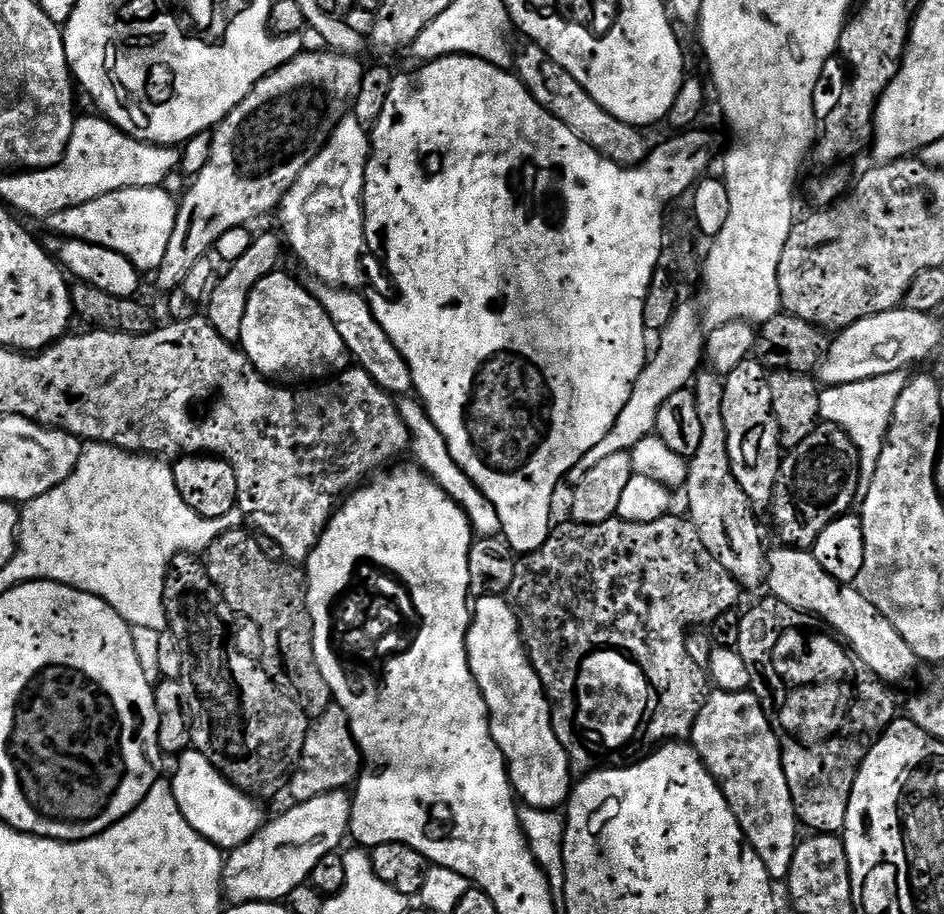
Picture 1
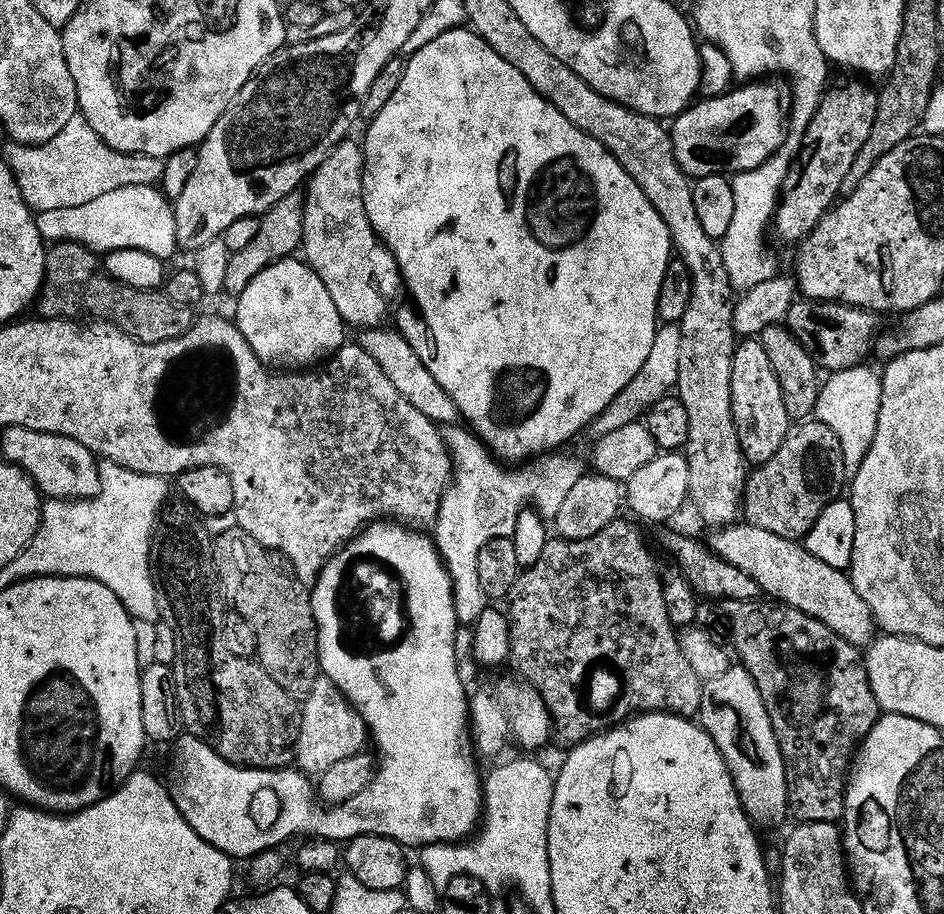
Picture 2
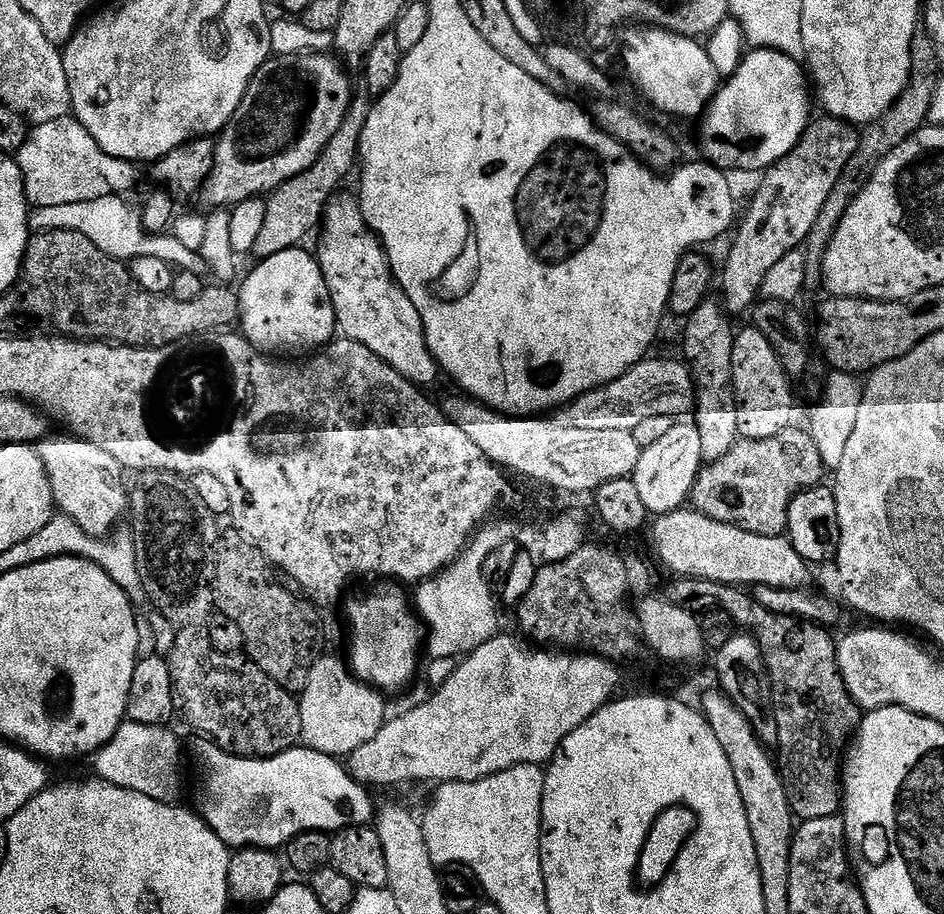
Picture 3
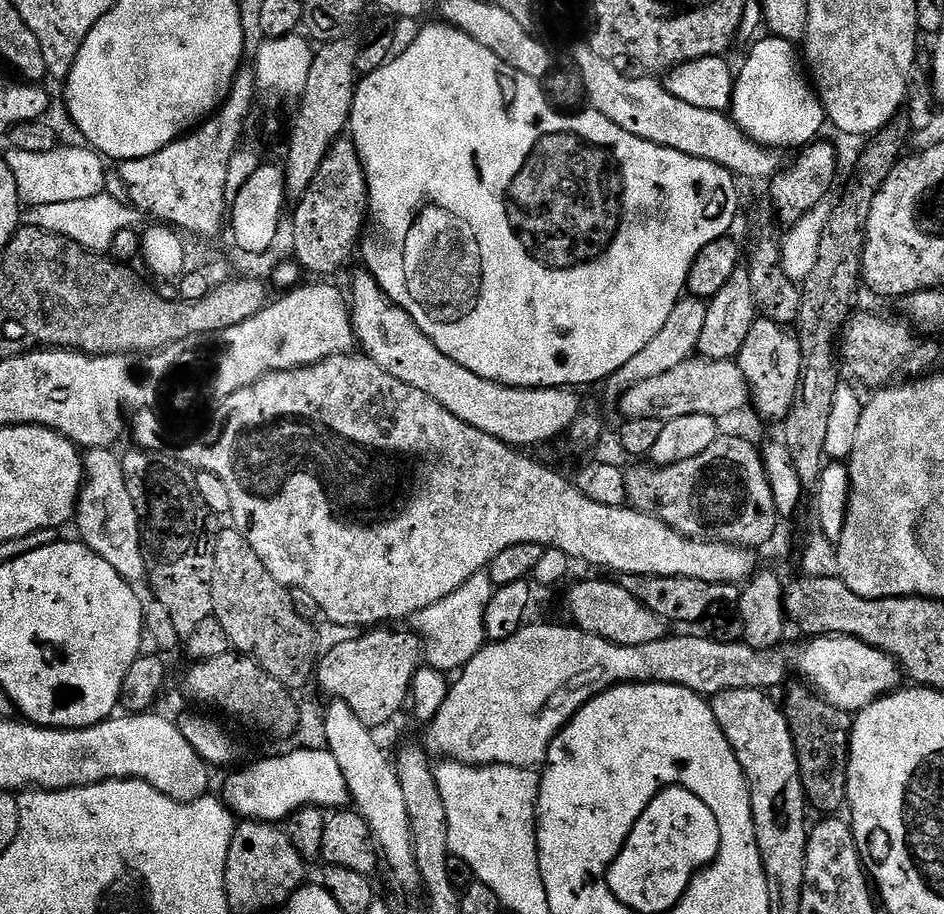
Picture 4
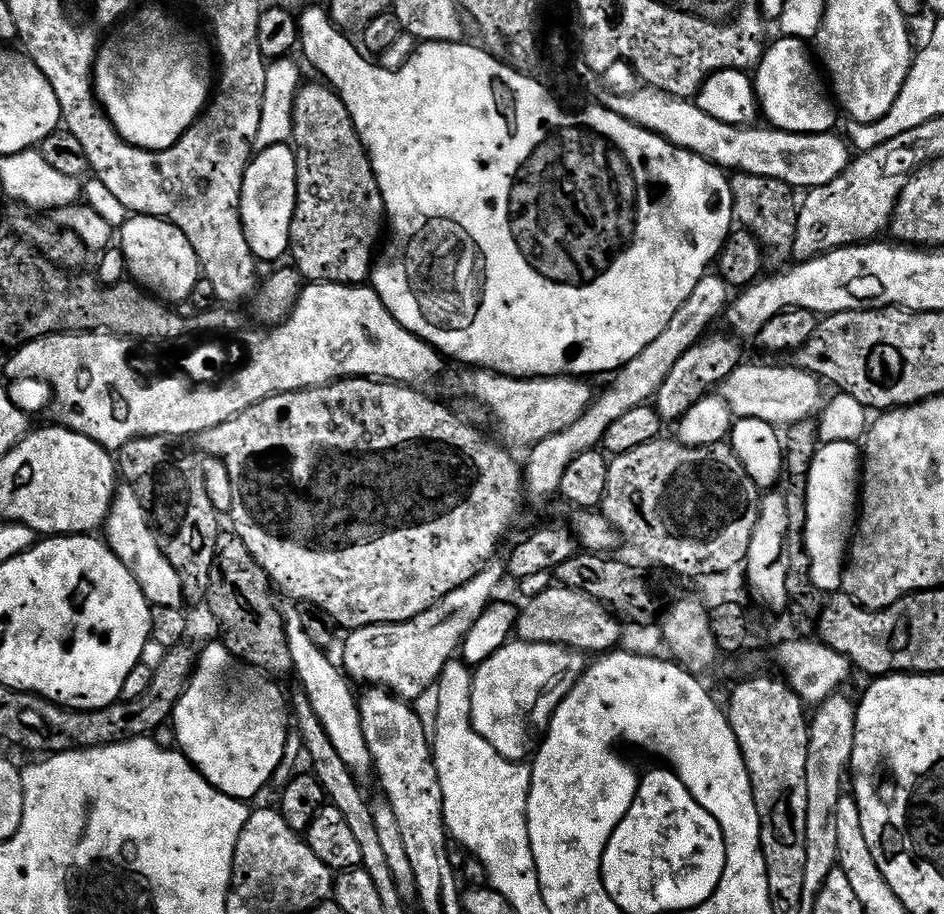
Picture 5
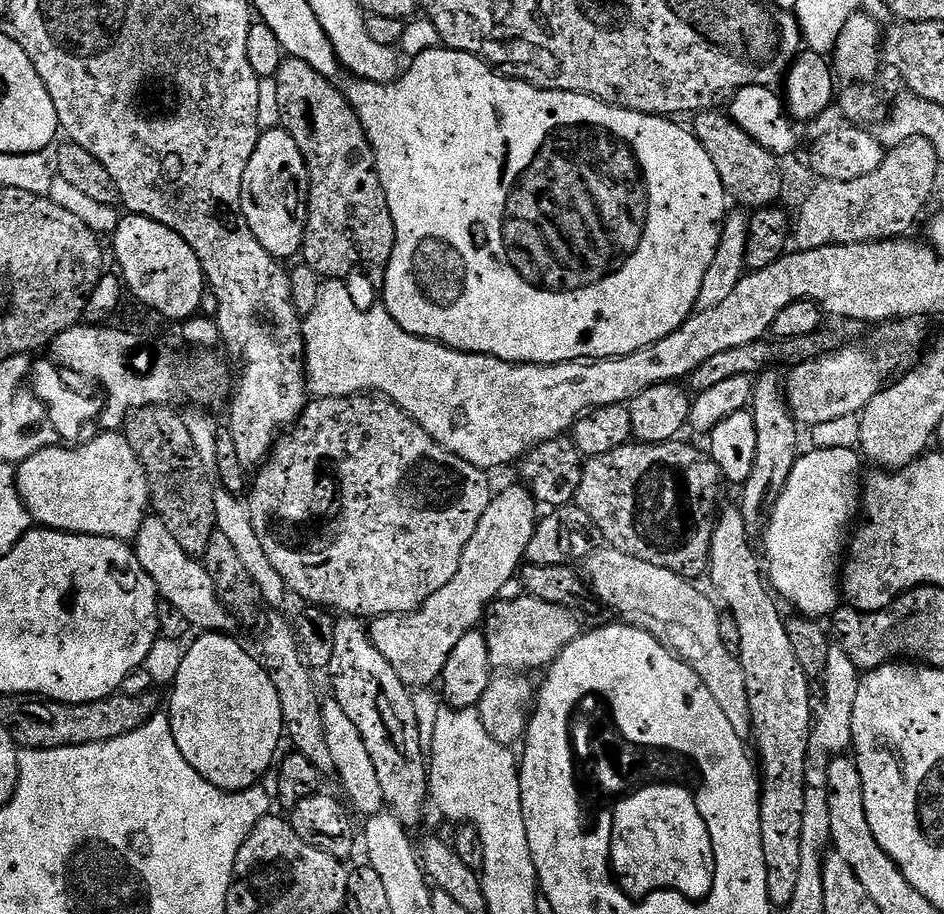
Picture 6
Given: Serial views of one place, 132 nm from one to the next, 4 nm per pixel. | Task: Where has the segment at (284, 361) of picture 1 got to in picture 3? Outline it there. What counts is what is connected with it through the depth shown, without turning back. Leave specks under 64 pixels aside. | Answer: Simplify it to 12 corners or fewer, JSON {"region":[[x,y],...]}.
{"region":[[270,254],[238,288],[242,335],[265,354],[337,335],[319,259]]}

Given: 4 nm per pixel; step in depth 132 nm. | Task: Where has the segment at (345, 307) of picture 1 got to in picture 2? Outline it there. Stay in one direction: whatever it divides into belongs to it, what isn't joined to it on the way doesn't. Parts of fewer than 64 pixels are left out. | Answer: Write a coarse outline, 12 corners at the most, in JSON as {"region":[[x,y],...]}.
{"region":[[361,331],[360,347],[421,414],[460,424],[450,394],[400,331]]}

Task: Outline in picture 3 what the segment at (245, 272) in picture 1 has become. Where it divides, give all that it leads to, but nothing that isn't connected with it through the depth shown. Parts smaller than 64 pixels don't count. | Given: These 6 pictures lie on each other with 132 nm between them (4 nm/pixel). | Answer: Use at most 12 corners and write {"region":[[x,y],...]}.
{"region":[[349,111],[318,162],[267,197],[260,260],[301,247],[357,167]]}

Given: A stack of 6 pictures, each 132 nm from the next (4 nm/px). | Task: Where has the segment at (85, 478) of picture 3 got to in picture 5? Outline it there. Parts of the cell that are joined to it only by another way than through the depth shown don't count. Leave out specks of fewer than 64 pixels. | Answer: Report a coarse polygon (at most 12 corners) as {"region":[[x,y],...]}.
{"region":[[117,487],[102,532],[149,604],[185,607],[138,494]]}

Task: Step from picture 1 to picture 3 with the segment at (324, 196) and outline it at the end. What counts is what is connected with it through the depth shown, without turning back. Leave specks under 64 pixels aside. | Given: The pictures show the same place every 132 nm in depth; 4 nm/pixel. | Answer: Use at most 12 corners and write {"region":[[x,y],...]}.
{"region":[[359,199],[324,210],[318,251],[343,339],[413,384],[438,365]]}

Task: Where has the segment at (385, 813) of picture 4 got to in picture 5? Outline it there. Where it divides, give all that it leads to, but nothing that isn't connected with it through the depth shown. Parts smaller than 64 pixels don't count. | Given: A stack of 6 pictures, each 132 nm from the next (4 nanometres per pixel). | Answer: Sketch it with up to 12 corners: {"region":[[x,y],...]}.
{"region":[[280,613],[295,675],[357,779],[374,769],[359,701],[339,665]]}

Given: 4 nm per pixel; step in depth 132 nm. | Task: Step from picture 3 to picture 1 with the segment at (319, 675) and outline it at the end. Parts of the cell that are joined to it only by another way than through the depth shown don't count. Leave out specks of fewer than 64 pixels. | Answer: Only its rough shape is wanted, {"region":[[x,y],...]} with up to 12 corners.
{"region":[[348,715],[311,721],[287,791],[293,801],[355,785],[360,748]]}

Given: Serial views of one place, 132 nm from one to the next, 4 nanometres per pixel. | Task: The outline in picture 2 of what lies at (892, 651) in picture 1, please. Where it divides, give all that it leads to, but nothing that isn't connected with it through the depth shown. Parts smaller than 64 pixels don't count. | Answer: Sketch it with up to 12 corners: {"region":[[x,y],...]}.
{"region":[[747,522],[712,551],[765,597],[861,650],[877,639],[848,572]]}

